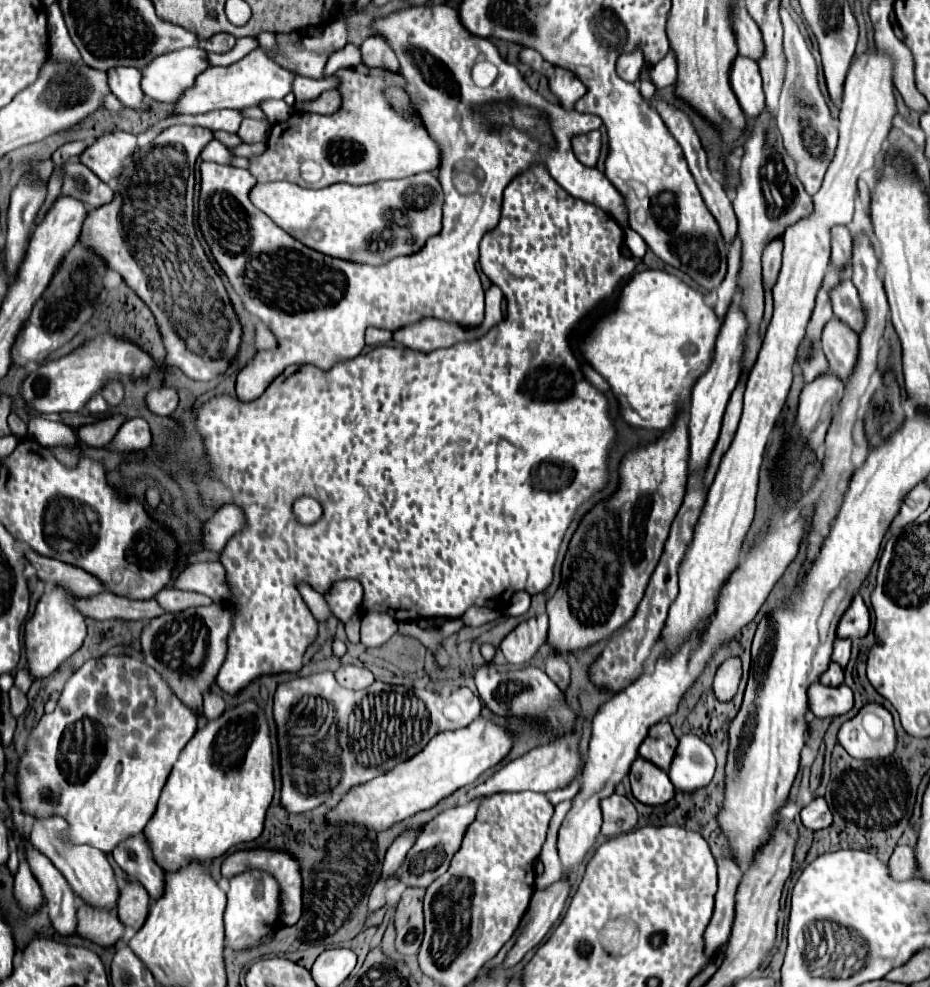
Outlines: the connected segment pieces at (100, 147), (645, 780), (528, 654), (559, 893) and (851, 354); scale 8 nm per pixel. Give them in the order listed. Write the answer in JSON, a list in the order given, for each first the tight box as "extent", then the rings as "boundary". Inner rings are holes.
[{"extent":[81,131,137,183],"boundary":[[[123,131],[101,135],[91,147],[81,153],[81,163],[87,165],[101,181],[109,183],[119,177],[125,157],[137,149],[137,137]]]},{"extent":[631,757,675,805],"boundary":[[[637,757],[631,765],[631,791],[637,801],[645,805],[663,805],[673,799],[675,787],[667,773],[659,769],[657,765]],[[635,775],[641,775],[641,779],[635,779]]]},{"extent":[501,615,547,667],"boundary":[[[537,615],[533,619],[521,621],[503,641],[501,651],[509,665],[523,667],[527,665],[539,647],[547,641],[547,615]]]},{"extent":[503,877,571,967],"boundary":[[[565,877],[541,891],[533,893],[531,903],[529,903],[529,911],[531,911],[529,925],[519,935],[517,943],[509,951],[507,961],[503,965],[507,965],[507,967],[517,965],[527,951],[531,951],[533,947],[537,947],[541,943],[541,939],[547,935],[547,931],[553,927],[553,923],[559,919],[559,915],[563,911],[565,899],[569,897],[569,887],[571,887],[569,877]]]},{"extent":[821,319,859,383],"boundary":[[[831,319],[823,329],[821,343],[831,371],[843,383],[847,383],[859,359],[859,335],[843,325],[839,319]]]}]

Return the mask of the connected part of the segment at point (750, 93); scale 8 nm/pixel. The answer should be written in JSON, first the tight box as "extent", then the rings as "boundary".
{"extent":[729,55,765,117],"boundary":[[[737,55],[729,71],[729,83],[745,115],[757,117],[765,107],[765,95],[761,89],[761,75],[757,63],[749,57]]]}

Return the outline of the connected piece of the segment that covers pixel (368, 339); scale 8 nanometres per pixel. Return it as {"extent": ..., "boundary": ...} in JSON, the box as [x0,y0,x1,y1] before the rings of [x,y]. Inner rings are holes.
{"extent":[365,327,393,345],"boundary":[[[369,327],[369,329],[367,329],[367,335],[365,335],[365,343],[367,343],[367,345],[386,344],[392,340],[392,337],[393,333],[386,329]]]}

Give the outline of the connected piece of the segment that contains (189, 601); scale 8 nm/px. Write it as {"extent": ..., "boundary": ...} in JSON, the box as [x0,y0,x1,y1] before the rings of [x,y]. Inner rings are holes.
{"extent":[157,587,213,613],"boundary":[[[165,587],[161,593],[157,593],[157,601],[161,603],[161,607],[165,611],[171,613],[179,613],[181,609],[189,609],[189,607],[201,607],[201,605],[211,605],[213,601],[207,595],[199,595],[199,593],[191,593],[191,591],[179,591],[175,587]]]}

